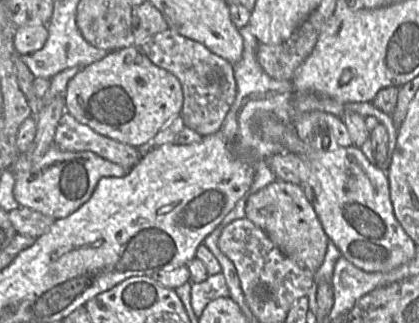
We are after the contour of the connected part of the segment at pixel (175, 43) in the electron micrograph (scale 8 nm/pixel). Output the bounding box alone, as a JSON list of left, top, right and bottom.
[140,28,237,137]

